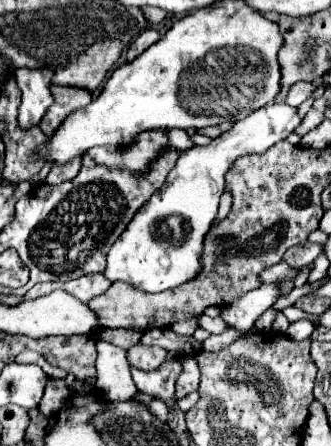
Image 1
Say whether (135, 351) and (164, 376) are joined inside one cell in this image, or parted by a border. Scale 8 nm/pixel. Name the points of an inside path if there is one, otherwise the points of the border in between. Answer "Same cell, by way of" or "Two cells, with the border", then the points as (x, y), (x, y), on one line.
Two cells, with the border (131, 365), (135, 366), (136, 368), (140, 368), (140, 370), (145, 371), (157, 370), (166, 361), (167, 351)

